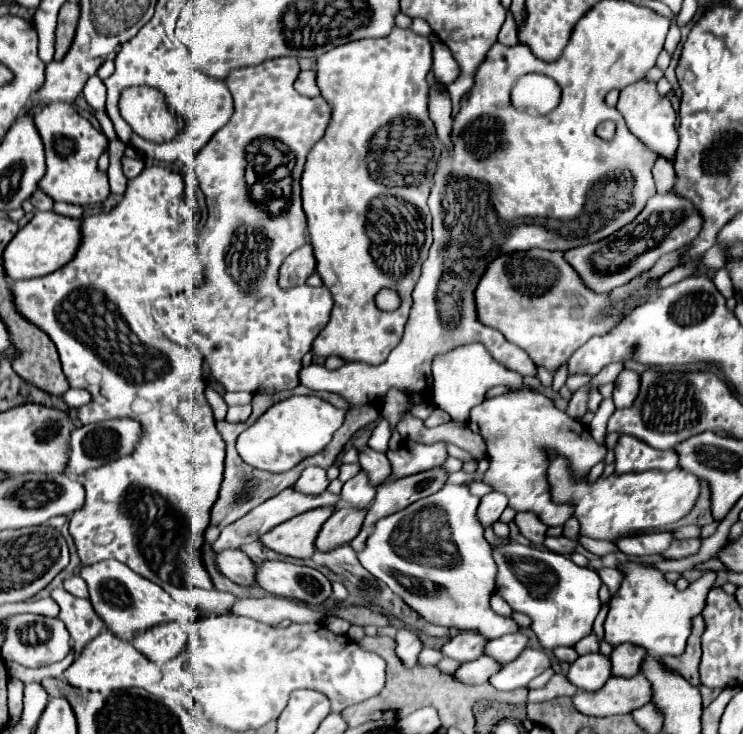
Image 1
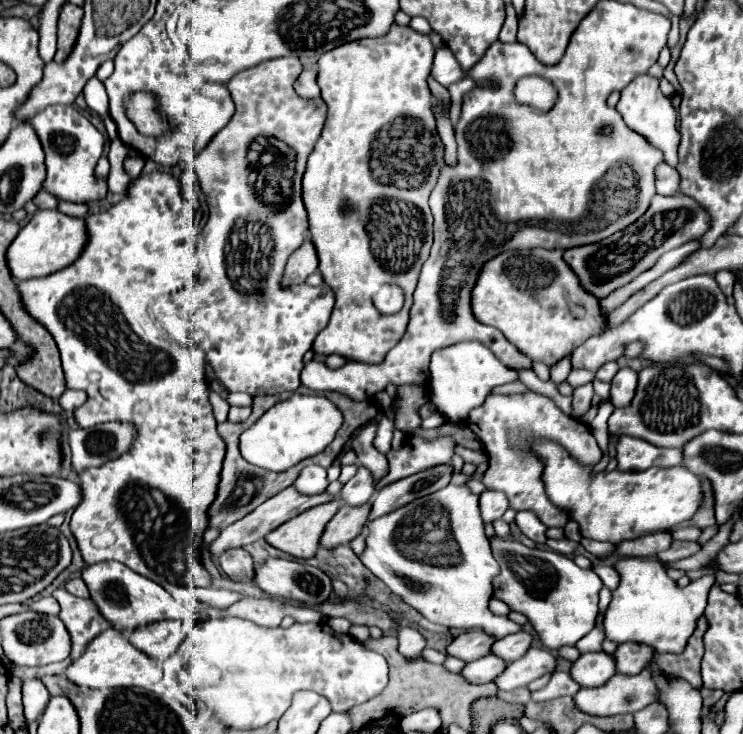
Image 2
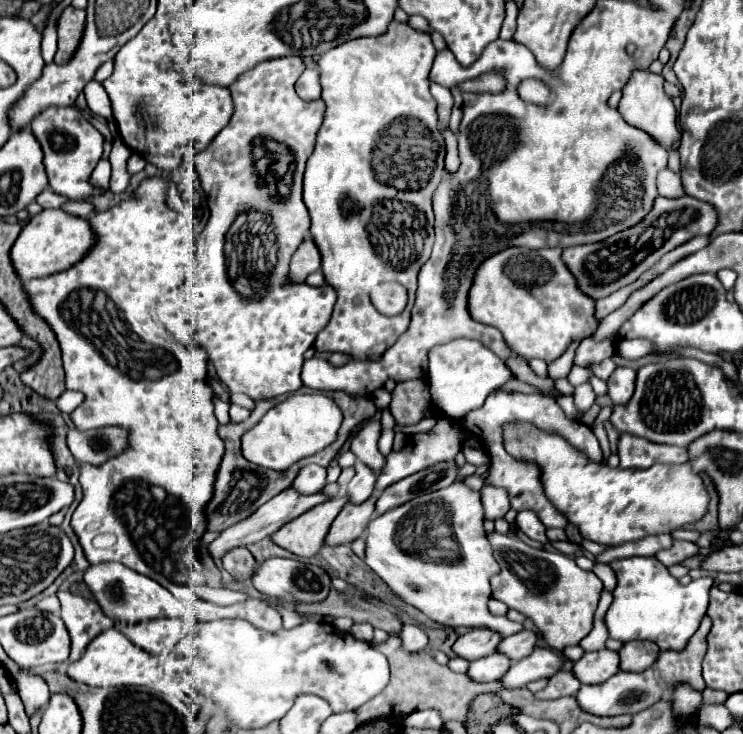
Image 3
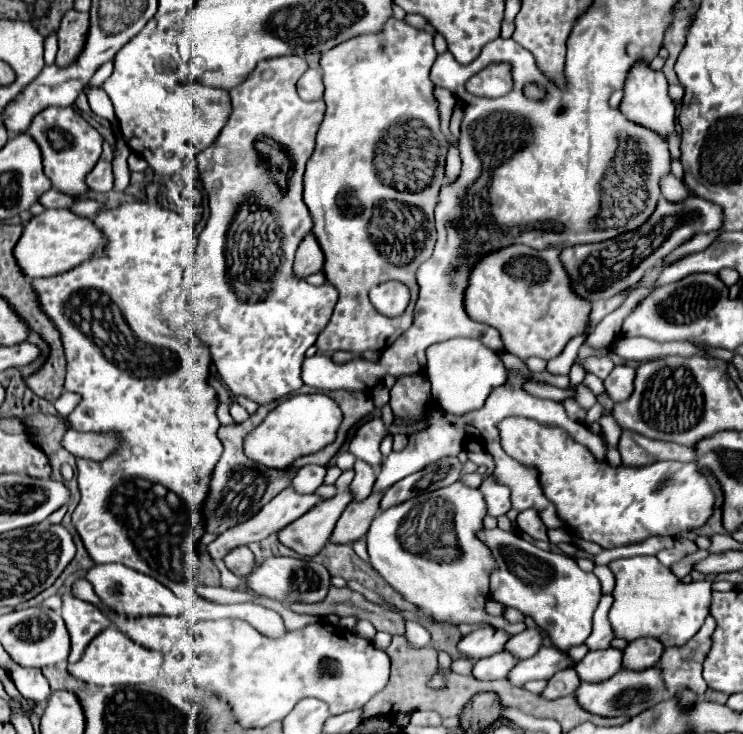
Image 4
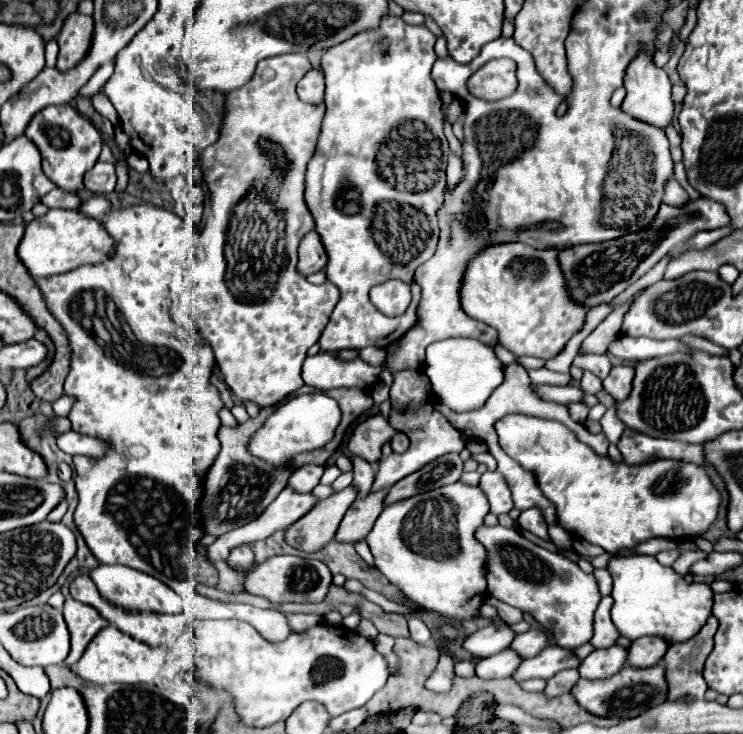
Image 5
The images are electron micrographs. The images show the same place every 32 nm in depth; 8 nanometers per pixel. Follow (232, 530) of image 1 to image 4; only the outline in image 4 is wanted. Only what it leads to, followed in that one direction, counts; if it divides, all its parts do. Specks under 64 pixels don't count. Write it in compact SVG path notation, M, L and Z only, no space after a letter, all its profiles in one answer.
M284 488L270 504L266 504L262 508L262 512L258 512L256 516L252 516L250 520L246 520L244 524L236 526L236 528L230 528L228 532L220 534L210 546L208 546L208 552L210 552L210 558L212 560L222 560L232 548L236 546L246 546L246 544L252 544L252 542L260 542L264 538L268 538L270 534L274 532L280 532L282 528L286 528L288 524L292 524L296 518L300 518L302 514L306 514L312 506L316 506L320 502L320 498L316 494L298 494L294 488Z

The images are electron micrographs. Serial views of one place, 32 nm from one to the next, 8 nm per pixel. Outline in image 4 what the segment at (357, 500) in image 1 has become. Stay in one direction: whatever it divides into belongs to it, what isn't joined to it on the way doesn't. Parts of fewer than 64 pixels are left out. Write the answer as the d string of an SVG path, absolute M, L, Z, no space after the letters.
M356 460L354 472L356 474L354 474L354 480L350 484L352 494L354 494L354 500L364 500L372 492L372 486L374 486L374 480L376 480L374 468L370 464L362 462L362 460Z

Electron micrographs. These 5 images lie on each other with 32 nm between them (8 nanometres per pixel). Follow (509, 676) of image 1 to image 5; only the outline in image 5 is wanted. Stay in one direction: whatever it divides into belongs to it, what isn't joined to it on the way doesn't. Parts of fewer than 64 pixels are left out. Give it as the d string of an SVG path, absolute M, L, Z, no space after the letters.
M552 644L552 646L544 648L544 652L540 652L538 656L524 660L524 664L520 664L520 668L516 670L516 676L512 676L512 678L516 682L528 680L528 678L546 680L546 678L552 678L554 674L558 674L560 670L578 668L578 666L580 666L580 658L574 654L574 650Z

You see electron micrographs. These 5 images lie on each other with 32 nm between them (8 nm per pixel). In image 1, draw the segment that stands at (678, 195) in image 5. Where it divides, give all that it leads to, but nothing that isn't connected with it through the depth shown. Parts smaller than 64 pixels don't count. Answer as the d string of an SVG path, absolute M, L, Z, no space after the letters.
M660 158L656 162L656 166L652 168L652 174L658 194L670 194L674 190L676 172L674 172L674 166L666 158Z

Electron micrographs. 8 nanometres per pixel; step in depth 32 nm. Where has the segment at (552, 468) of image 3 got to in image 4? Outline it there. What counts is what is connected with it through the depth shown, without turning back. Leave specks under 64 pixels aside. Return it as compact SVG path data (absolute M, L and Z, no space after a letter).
M518 416L504 418L498 432L510 458L538 470L544 496L556 506L560 520L584 540L606 550L636 544L648 536L674 538L674 532L692 532L702 528L714 512L716 496L696 464L654 462L640 468L612 468L608 460L594 458L564 428Z

